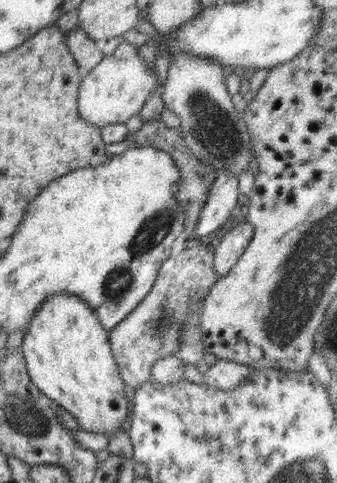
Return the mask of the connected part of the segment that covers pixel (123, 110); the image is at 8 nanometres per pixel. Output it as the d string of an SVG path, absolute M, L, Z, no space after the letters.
M124 42L110 57L104 56L95 69L83 73L77 109L86 123L101 128L113 123L126 123L130 117L140 113L150 93L161 83L156 72L151 74L138 54L136 47Z

